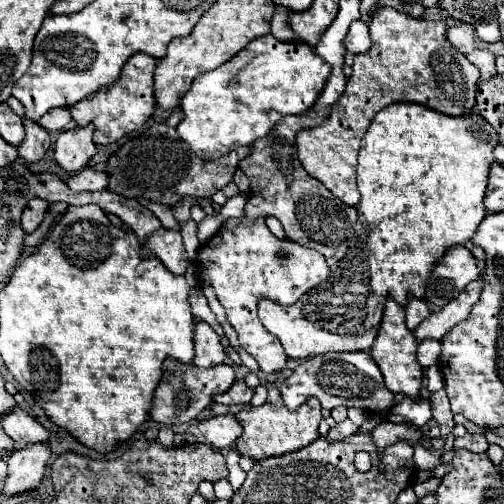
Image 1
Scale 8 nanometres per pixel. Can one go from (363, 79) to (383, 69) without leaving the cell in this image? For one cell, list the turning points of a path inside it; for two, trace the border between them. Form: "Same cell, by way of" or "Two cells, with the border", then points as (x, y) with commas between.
Same cell, by way of (371, 70)

